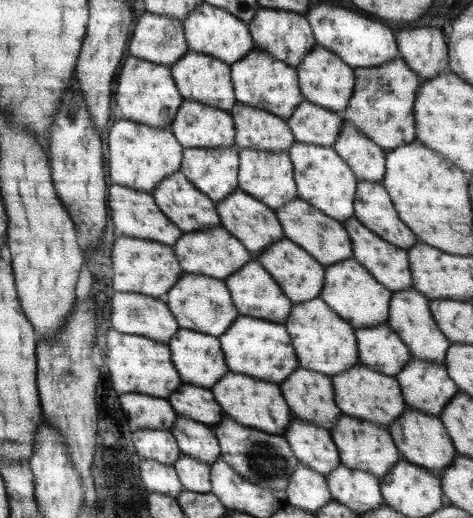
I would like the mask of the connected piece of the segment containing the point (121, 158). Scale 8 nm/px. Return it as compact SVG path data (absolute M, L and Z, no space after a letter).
M120 118L107 134L107 176L112 184L151 194L159 182L180 170L182 149L169 127L155 128Z

